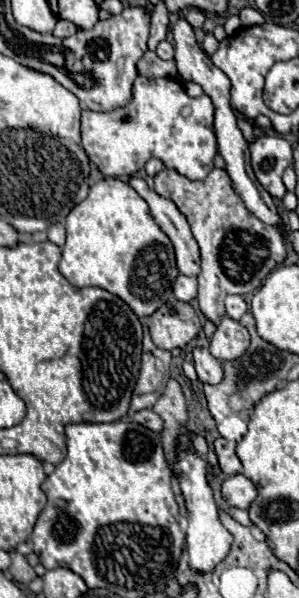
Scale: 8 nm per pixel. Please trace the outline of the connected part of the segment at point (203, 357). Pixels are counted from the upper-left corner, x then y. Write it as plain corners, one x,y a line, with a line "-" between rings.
196,347
192,351
194,357
194,367
198,373
198,379
202,383
208,385
218,385
224,379
224,371
222,371
222,363
210,353
210,349
206,347

